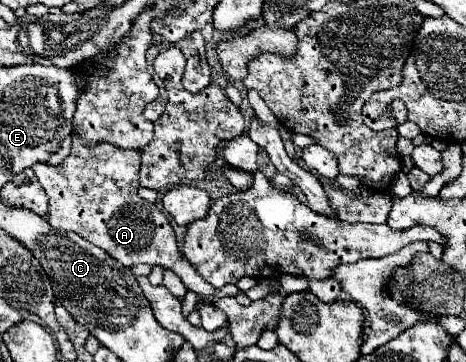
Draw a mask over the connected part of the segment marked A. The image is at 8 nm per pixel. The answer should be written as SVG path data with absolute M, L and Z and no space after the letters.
M73 135L71 153L59 165L33 165L33 171L49 197L49 225L59 231L77 233L79 237L101 247L125 267L133 267L139 263L169 267L183 279L189 291L195 291L205 299L215 301L221 297L235 297L239 293L235 285L225 285L225 289L221 291L211 289L211 285L207 285L207 281L203 281L203 277L199 277L199 273L183 259L167 217L155 207L155 203L143 201L137 195L139 165L139 151L119 149L109 143L83 147L79 137Z

